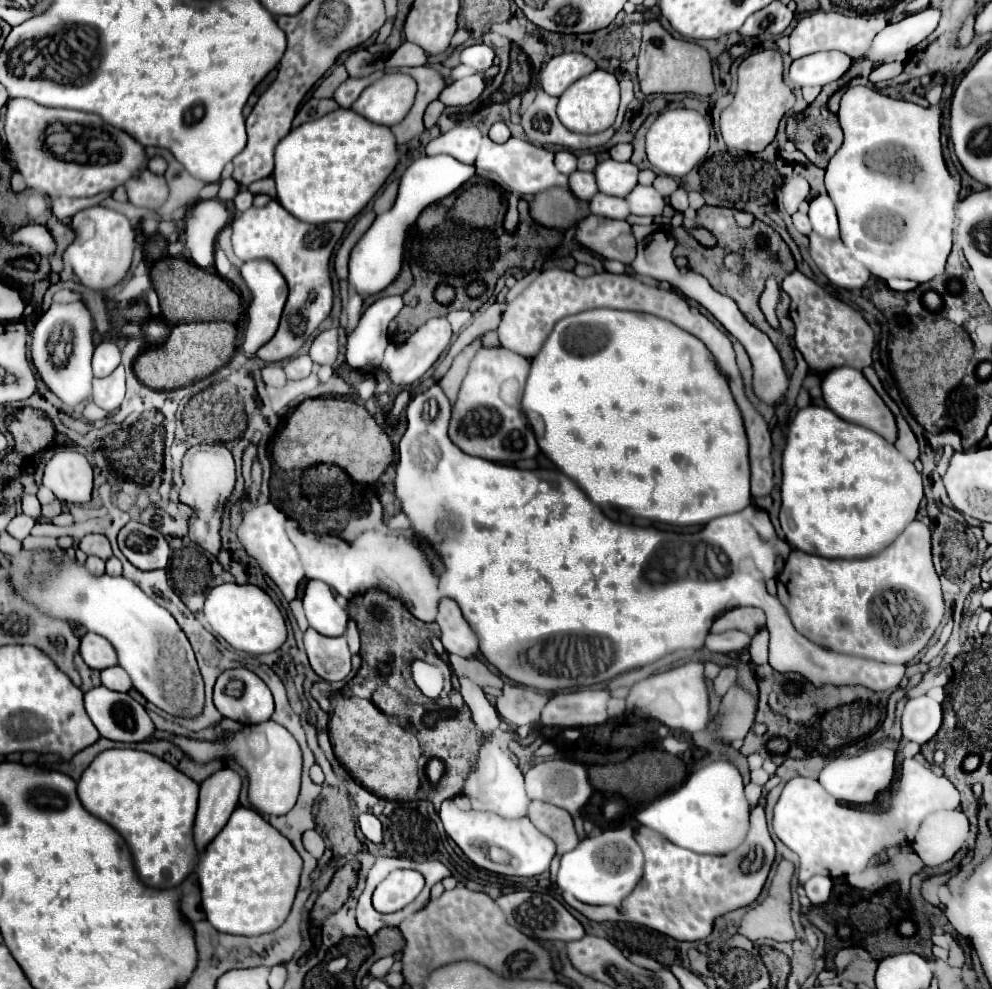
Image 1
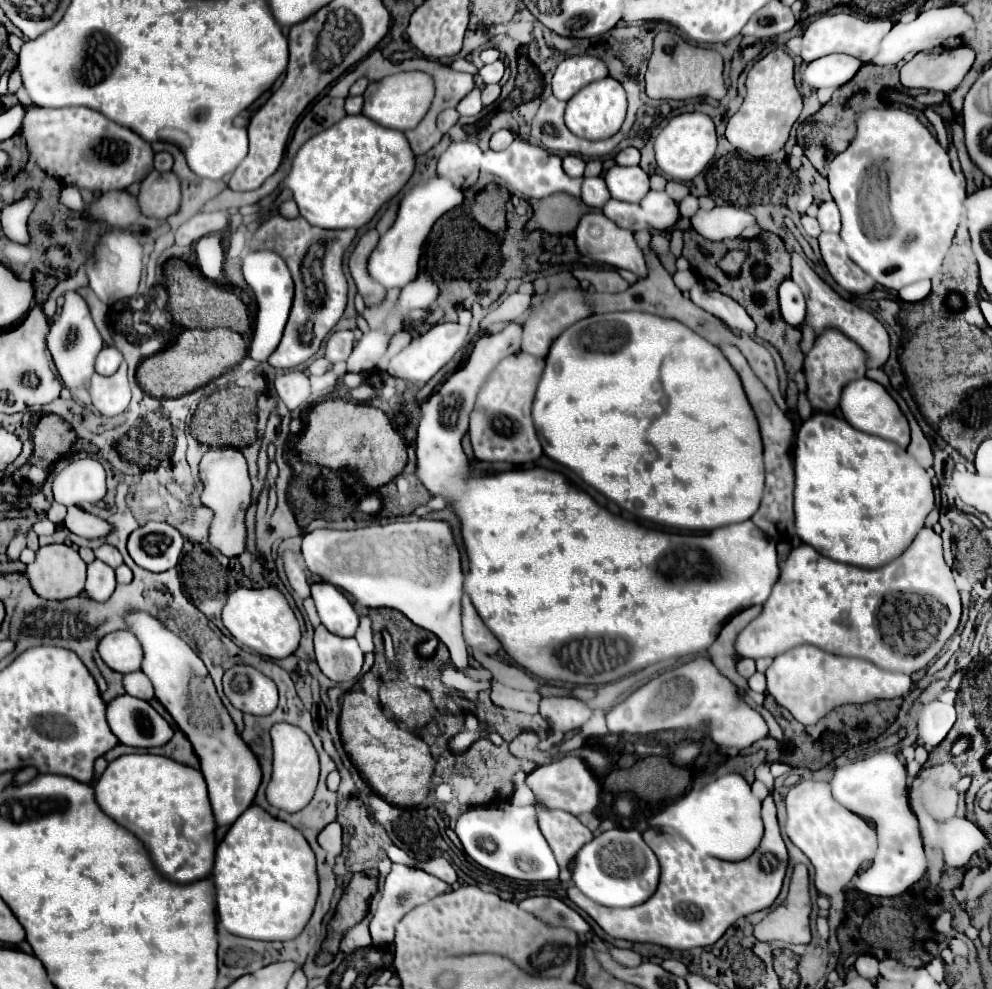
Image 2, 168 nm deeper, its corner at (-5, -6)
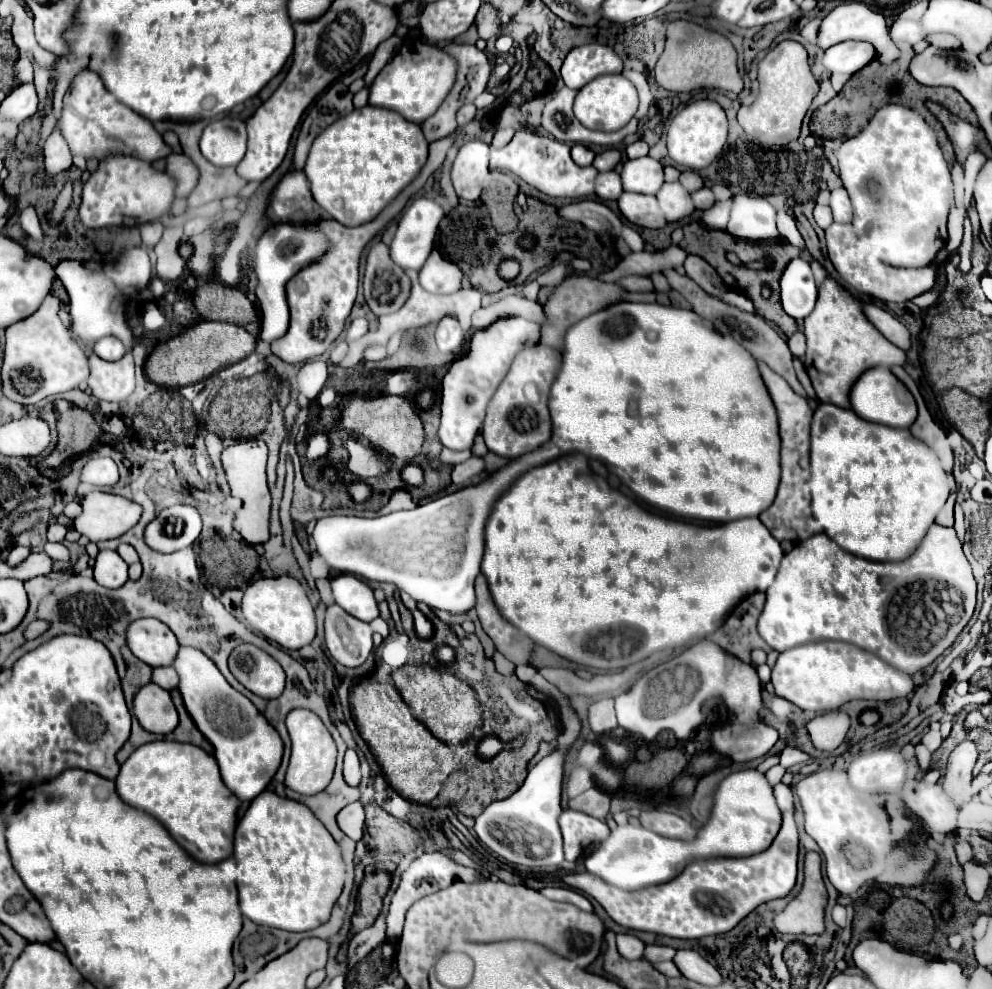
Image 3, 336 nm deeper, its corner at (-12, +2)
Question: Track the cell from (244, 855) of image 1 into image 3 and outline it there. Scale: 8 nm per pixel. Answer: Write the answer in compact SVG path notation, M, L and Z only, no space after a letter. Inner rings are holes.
M263 790L235 830L233 856L216 864L223 882L237 890L237 906L249 920L291 932L313 930L329 920L343 890L345 864L339 844L305 804Z

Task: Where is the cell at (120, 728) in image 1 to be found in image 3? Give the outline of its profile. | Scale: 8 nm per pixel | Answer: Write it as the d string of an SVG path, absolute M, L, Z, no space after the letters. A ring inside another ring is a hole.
M149 682L135 694L133 706L137 720L149 732L169 734L179 724L179 716L171 700L171 694L155 682Z

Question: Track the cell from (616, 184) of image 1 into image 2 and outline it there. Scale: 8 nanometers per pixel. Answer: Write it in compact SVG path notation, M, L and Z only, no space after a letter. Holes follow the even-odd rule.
M612 166L604 180L610 196L622 202L640 202L640 198L644 198L644 194L650 190L648 174L640 166Z

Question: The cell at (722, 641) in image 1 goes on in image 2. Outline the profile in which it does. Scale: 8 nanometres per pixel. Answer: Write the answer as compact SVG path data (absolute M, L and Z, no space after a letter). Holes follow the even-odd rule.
M922 528L902 556L874 570L834 562L818 554L814 548L802 544L790 552L768 602L764 602L760 618L750 622L738 634L734 650L740 658L756 660L764 656L774 658L786 652L788 648L800 644L812 644L822 648L824 652L862 658L874 662L884 670L912 674L920 668L926 668L934 660L934 656L944 648L946 640L958 628L960 614L960 594L956 590L952 570L942 558L942 538L930 528Z

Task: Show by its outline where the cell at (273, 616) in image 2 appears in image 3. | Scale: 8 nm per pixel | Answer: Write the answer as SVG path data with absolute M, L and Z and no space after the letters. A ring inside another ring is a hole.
M279 576L279 578L261 578L247 586L243 604L241 604L243 616L249 622L249 626L257 632L261 632L265 638L277 642L279 646L287 650L299 650L313 642L317 632L315 622L315 610L307 598L307 592L303 590L301 582L297 582L291 576Z

